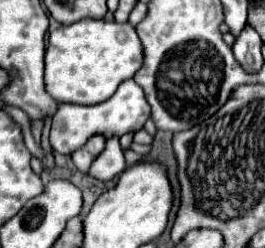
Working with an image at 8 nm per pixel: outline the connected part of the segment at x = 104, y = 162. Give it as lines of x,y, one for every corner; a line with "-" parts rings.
111,137
111,141
107,141
105,151
93,161
89,175
95,177
95,179
99,179
99,181
111,181
125,167
127,167
127,163
125,163
125,157
123,157
123,149
119,145
119,139
117,137

